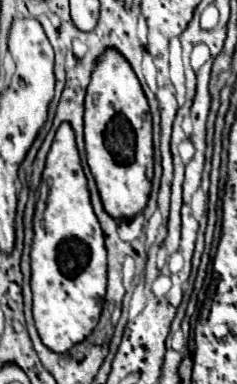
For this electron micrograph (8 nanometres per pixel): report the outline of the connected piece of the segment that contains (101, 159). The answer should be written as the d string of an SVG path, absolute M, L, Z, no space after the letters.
M106 48L92 70L86 92L84 138L88 166L106 212L116 220L134 218L146 208L152 188L152 114L130 62L116 48Z

